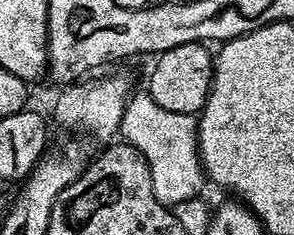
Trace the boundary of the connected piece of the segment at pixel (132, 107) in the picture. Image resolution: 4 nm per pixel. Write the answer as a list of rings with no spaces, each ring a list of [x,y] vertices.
[[[147,92],[134,93],[125,107],[120,137],[144,157],[151,174],[153,196],[165,207],[174,208],[187,199],[198,197],[207,184],[198,154],[197,122],[196,115],[163,110]]]

